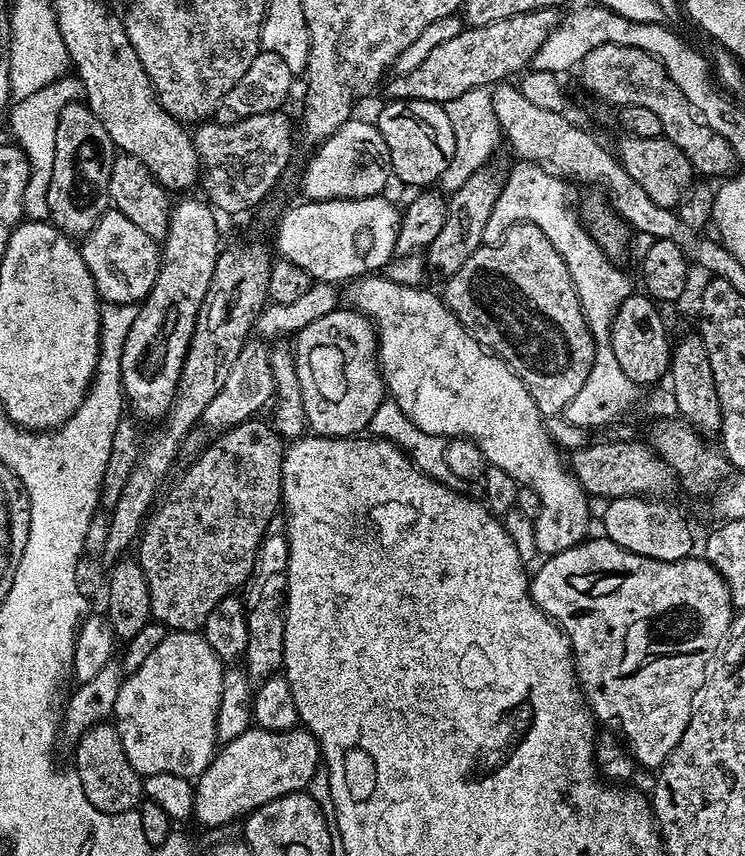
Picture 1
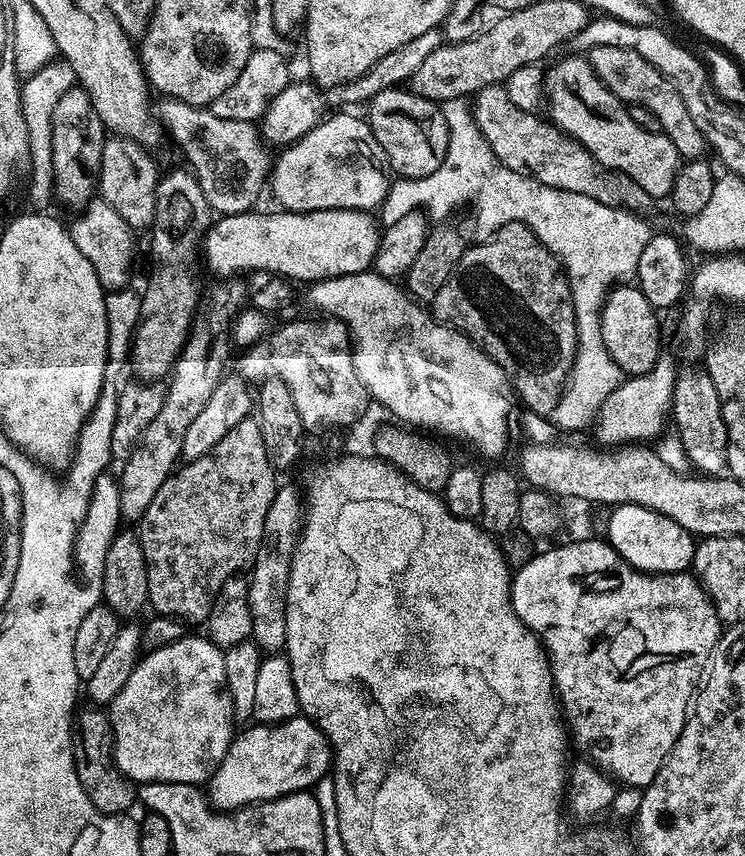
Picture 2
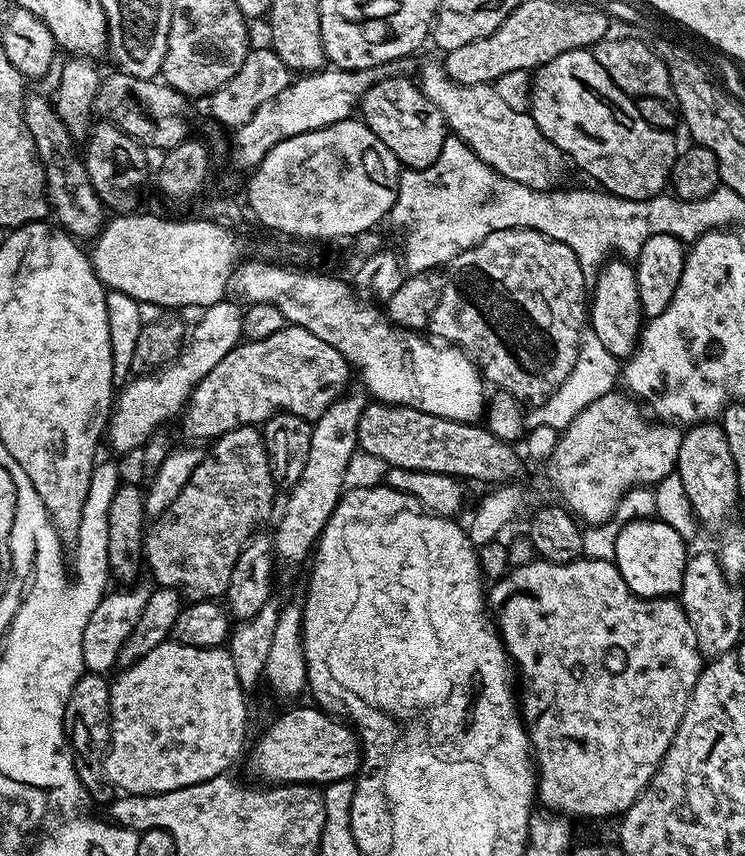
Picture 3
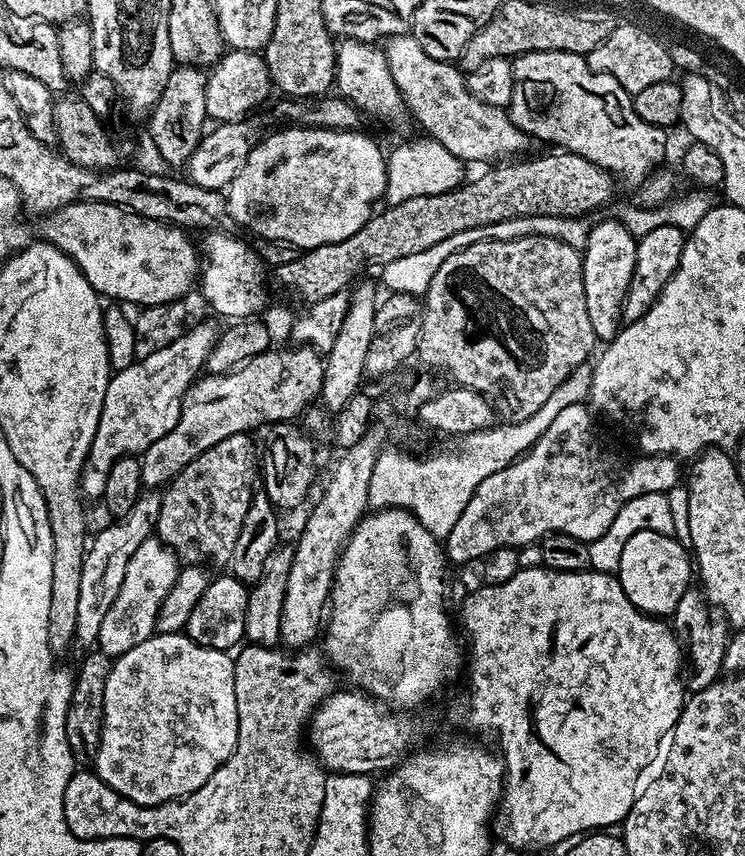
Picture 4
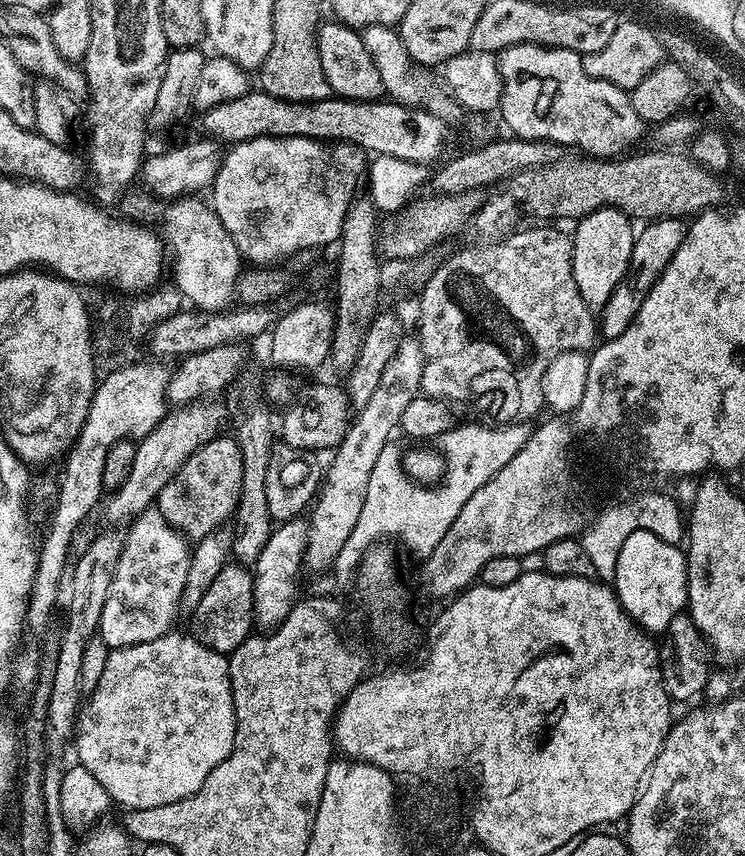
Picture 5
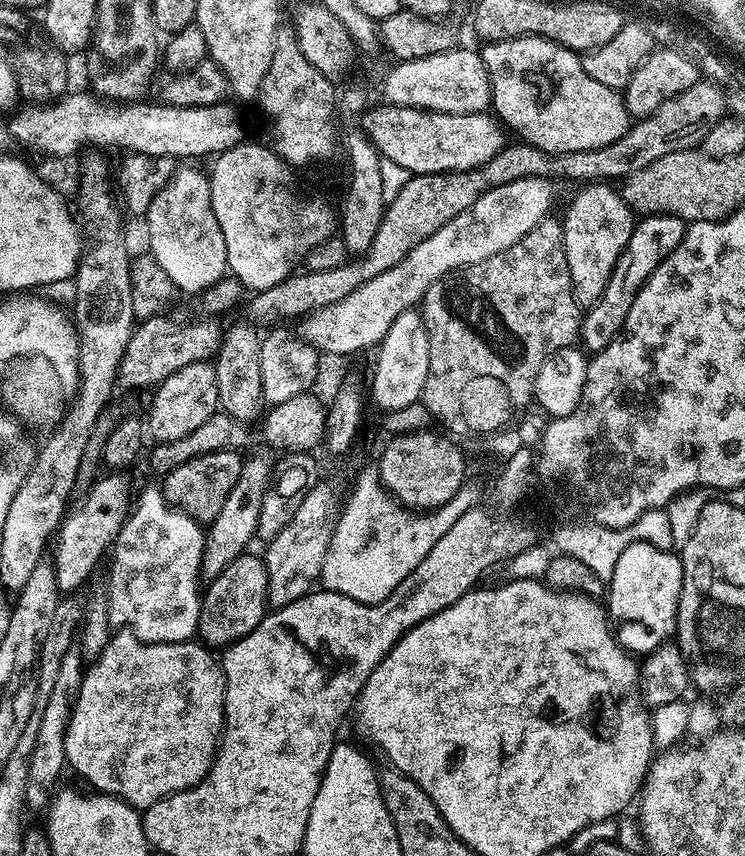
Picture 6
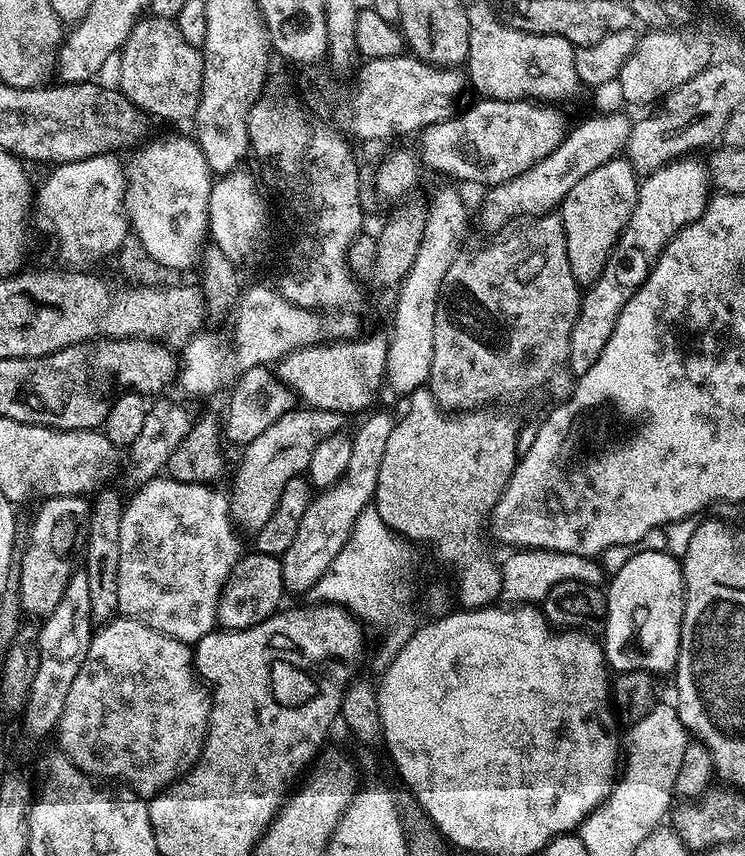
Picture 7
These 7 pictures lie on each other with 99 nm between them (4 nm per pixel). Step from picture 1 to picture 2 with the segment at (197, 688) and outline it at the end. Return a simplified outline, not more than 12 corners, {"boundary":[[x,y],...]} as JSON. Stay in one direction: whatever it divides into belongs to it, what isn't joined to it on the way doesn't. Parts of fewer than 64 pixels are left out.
{"boundary":[[153,648],[110,705],[116,769],[203,785],[232,745],[224,653]]}

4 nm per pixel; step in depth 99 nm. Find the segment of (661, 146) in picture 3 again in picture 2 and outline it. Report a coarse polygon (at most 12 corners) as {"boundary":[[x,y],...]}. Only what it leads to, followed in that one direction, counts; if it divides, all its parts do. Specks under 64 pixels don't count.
{"boundary":[[583,55],[548,68],[547,119],[667,197],[674,142],[634,122]]}

